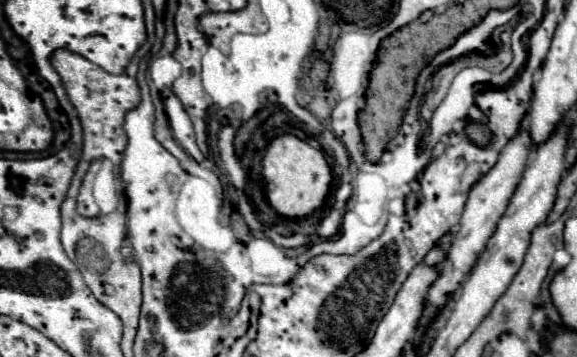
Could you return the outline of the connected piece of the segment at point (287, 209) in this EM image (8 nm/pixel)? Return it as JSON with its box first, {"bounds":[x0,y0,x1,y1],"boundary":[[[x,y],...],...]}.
{"bounds":[263,135,332,219],"boundary":[[[295,135],[277,137],[263,157],[263,179],[265,195],[269,205],[287,219],[299,219],[311,215],[317,207],[322,207],[332,183],[332,169],[325,163],[323,155],[309,143],[297,139]]]}

